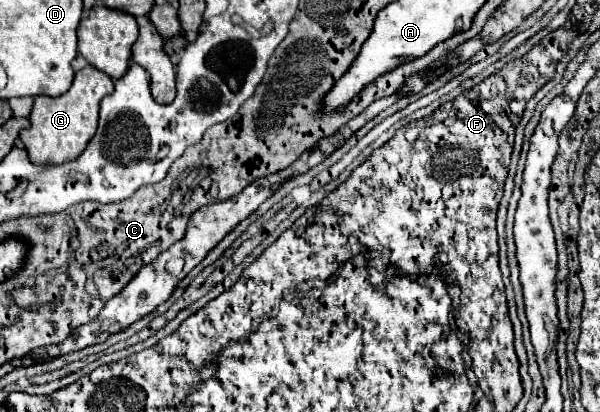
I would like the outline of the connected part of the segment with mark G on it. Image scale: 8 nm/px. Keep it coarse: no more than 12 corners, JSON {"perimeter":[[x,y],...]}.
{"perimeter":[[88,65],[36,97],[20,131],[36,165],[78,159],[112,79]]}

